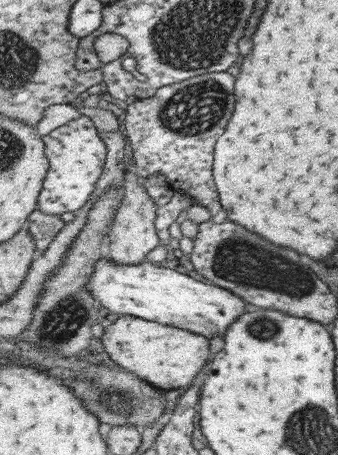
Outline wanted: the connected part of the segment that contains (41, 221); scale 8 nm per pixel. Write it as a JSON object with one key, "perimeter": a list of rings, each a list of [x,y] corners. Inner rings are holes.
{"perimeter":[[[39,208],[31,213],[28,231],[35,239],[40,254],[51,246],[51,242],[57,238],[65,224],[60,215],[48,215]]]}

